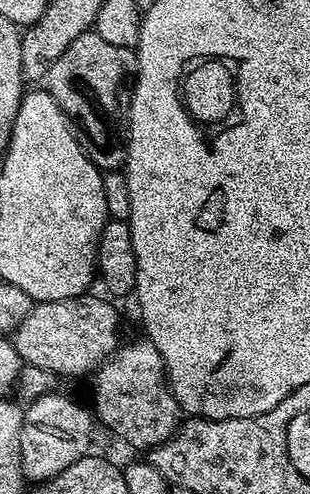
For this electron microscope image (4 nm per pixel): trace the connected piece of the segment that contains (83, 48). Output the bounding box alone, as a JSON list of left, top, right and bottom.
[44,32,139,172]

